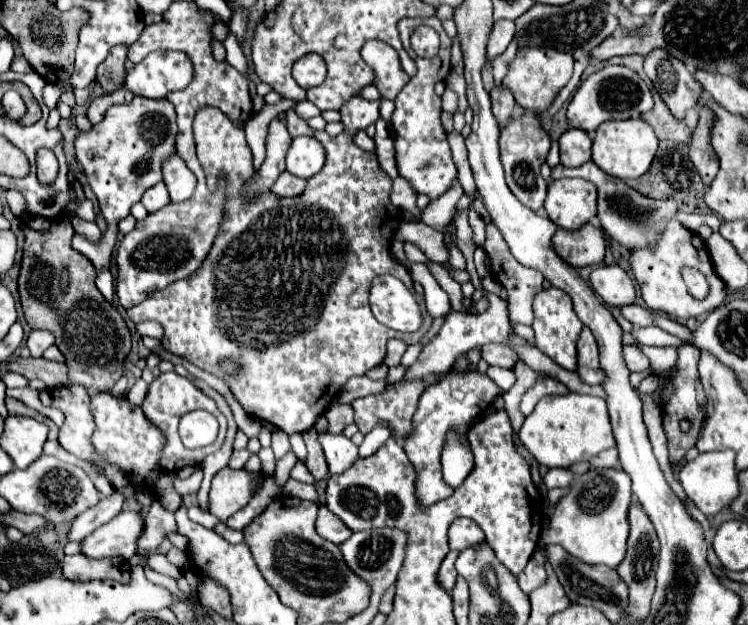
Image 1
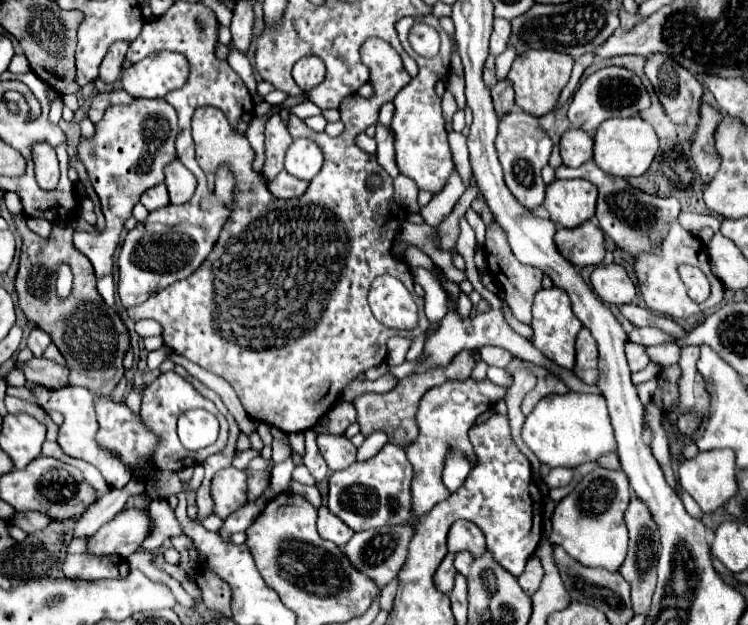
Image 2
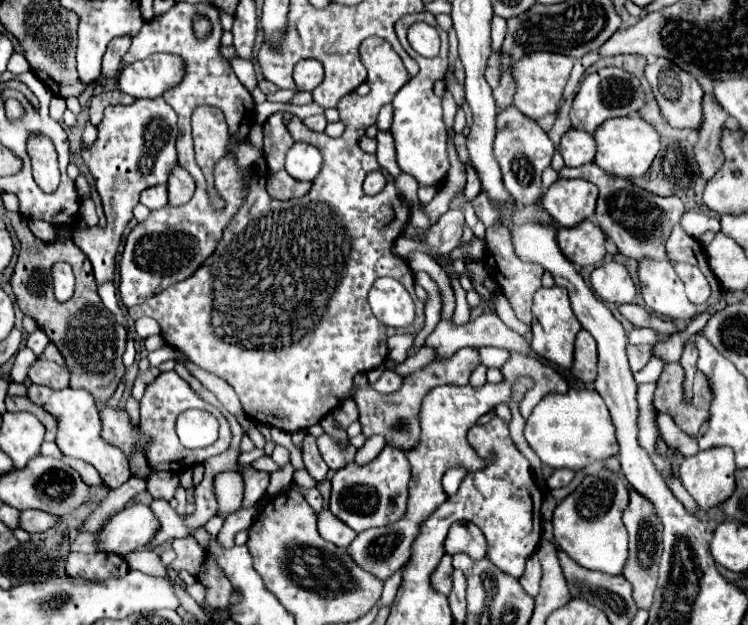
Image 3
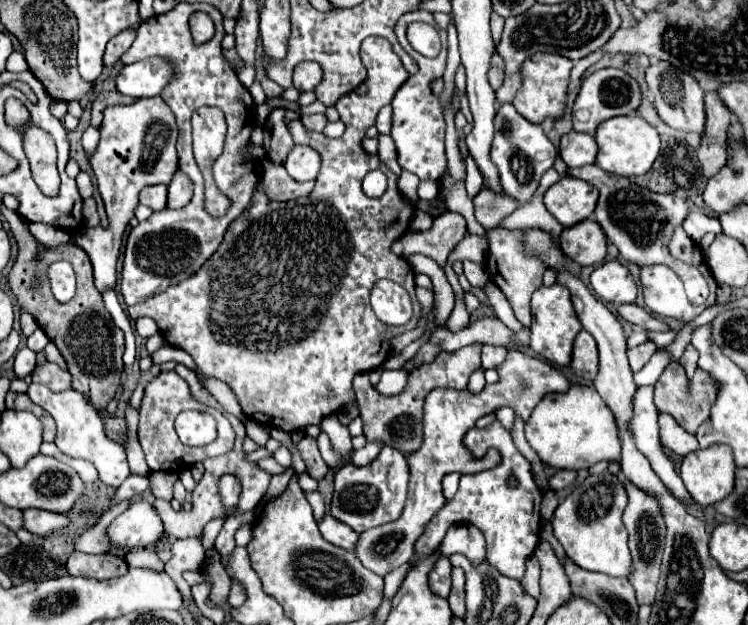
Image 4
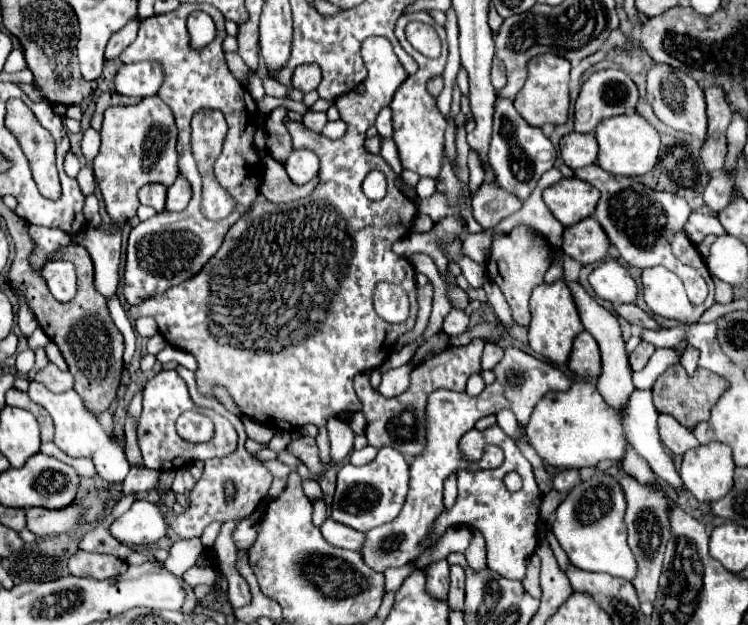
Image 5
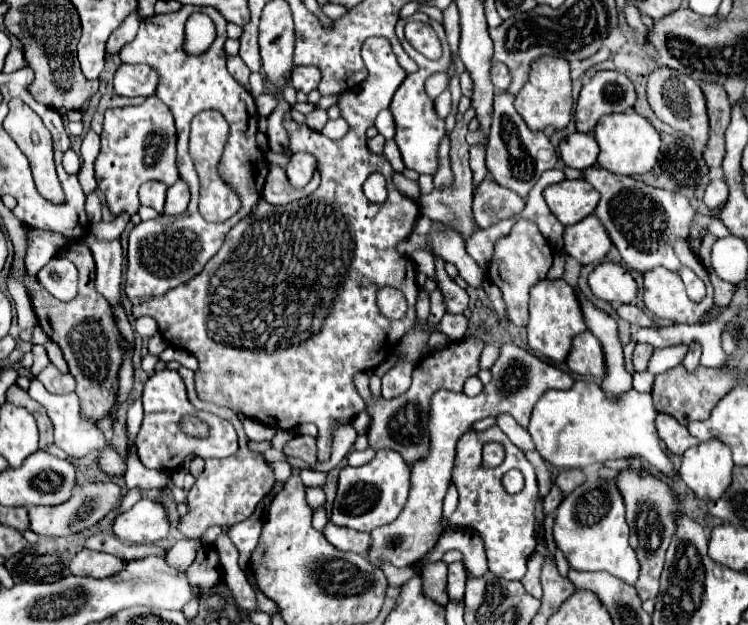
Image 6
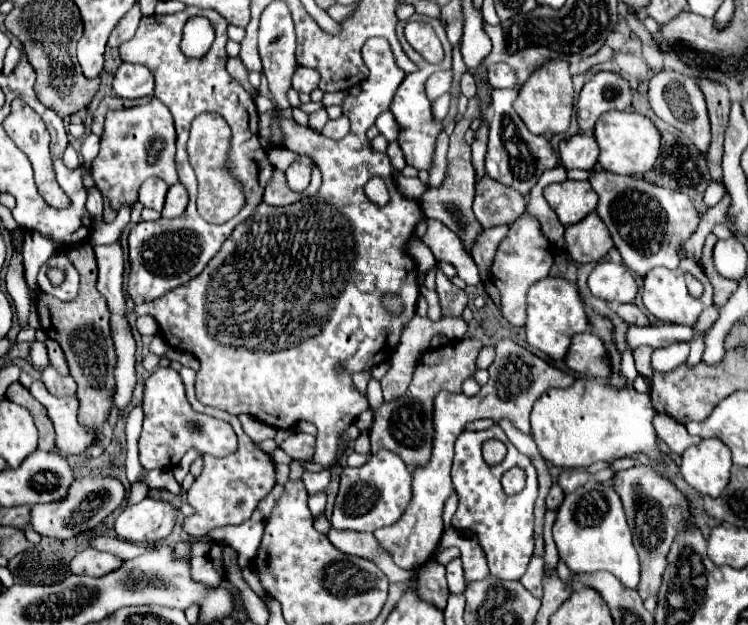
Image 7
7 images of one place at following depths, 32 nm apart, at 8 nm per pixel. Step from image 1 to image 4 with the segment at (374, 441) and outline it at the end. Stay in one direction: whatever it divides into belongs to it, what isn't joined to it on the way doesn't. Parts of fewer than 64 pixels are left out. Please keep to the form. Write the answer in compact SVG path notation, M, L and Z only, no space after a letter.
M366 444L362 450L356 450L352 454L352 464L356 464L356 466L370 464L374 460L374 456L378 456L380 448L382 448L382 444Z

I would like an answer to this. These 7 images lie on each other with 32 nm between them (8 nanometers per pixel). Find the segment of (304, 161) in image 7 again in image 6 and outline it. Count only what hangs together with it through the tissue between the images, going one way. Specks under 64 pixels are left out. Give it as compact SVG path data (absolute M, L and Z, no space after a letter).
M296 152L296 154L292 154L292 158L290 158L290 164L288 164L288 168L286 168L286 176L288 176L292 188L304 188L304 186L310 182L314 170L316 170L316 160L314 160L314 156L304 154L304 152L302 152L302 154Z

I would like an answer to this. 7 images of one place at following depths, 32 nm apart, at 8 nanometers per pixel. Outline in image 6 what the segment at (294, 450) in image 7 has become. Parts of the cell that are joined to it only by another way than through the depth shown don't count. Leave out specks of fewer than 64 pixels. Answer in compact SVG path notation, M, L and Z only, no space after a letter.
M306 434L292 436L292 438L284 444L284 454L286 454L286 456L300 458L300 460L304 460L306 464L316 464L316 438L306 436Z

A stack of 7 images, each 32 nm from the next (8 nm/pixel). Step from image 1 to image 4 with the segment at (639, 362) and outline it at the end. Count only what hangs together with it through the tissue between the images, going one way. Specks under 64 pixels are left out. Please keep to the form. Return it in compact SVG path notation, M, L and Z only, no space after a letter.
M644 342L632 350L628 350L628 360L630 360L630 368L636 372L640 370L652 356L652 352L656 352L656 344L652 342Z

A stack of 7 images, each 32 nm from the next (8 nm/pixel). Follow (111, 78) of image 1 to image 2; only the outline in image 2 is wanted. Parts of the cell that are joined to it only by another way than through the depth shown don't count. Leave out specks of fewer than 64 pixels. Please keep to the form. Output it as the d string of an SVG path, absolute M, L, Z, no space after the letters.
M118 40L108 48L108 54L104 56L102 64L100 64L100 80L108 82L108 84L116 84L120 80L120 72L122 72L122 62L124 62L124 54L128 50L128 40Z

